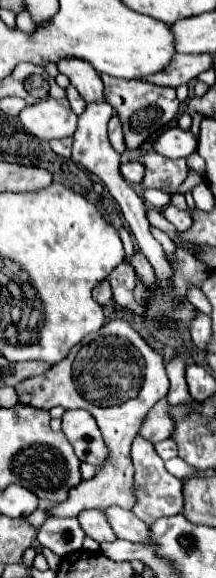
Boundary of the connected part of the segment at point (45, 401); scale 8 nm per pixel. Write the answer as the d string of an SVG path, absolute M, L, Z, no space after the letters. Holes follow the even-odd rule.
M110 319L92 339L94 341L80 341L66 359L56 363L44 375L24 379L16 385L20 403L40 409L62 405L64 409L86 409L92 413L110 449L110 463L98 469L94 479L74 487L64 503L52 505L52 517L76 517L84 509L108 509L112 505L130 511L136 505L130 445L138 435L146 413L166 397L170 387L162 355L156 353L126 319ZM98 355L110 357L102 359L100 365Z

